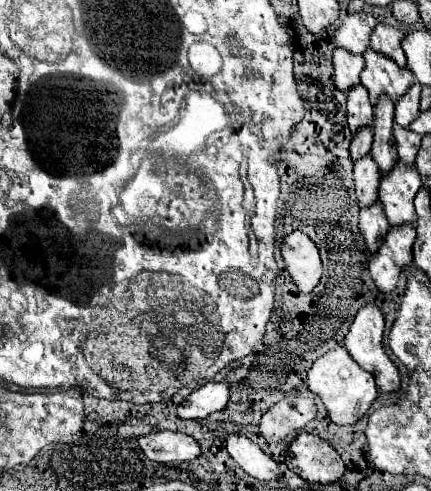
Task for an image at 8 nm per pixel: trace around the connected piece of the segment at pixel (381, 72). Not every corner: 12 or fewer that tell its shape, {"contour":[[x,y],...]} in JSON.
{"contour":[[369,47],[361,85],[373,105],[383,93],[397,101],[415,75]]}

